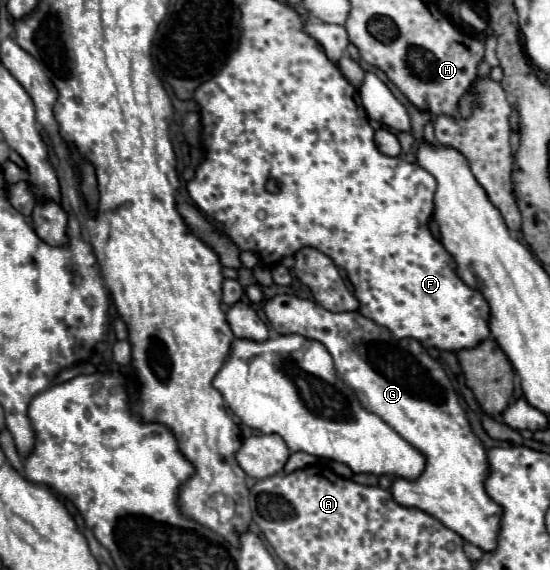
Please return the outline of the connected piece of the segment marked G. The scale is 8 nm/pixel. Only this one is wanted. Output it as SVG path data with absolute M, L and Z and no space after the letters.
M275 295L265 303L265 315L271 323L271 327L281 333L299 333L307 339L315 339L325 345L325 349L331 353L335 363L335 373L343 379L343 383L357 395L361 405L379 415L389 427L393 427L409 445L413 445L417 451L425 455L425 469L423 473L409 481L405 477L393 477L391 483L391 495L399 505L405 507L417 507L435 519L439 519L443 525L459 533L465 541L477 545L483 551L493 551L497 545L497 531L499 531L499 519L501 519L501 507L489 499L485 493L483 481L489 473L487 467L487 455L481 445L481 441L475 437L475 433L469 427L469 421L465 417L465 411L461 409L457 395L453 391L453 385L443 371L443 367L427 355L427 351L421 347L415 339L401 339L393 341L389 331L371 319L365 319L357 311L353 313L331 313L309 299L299 299L295 295Z

